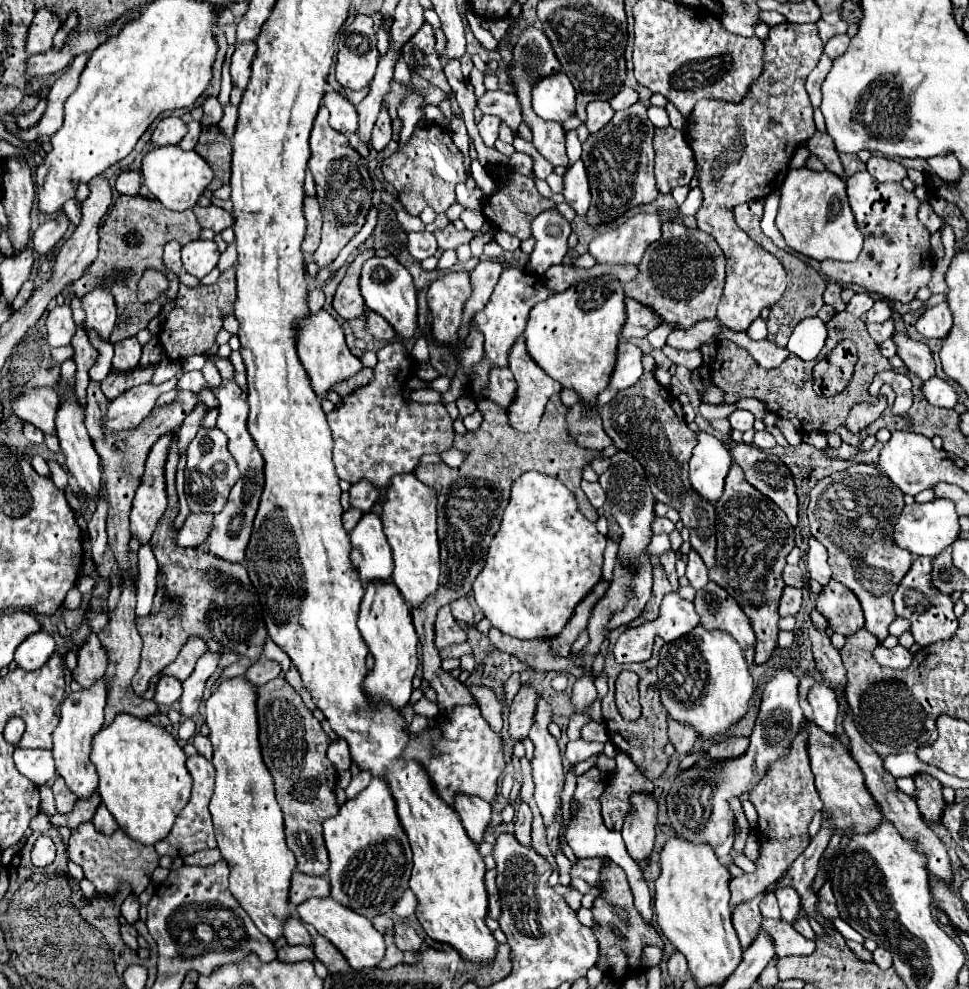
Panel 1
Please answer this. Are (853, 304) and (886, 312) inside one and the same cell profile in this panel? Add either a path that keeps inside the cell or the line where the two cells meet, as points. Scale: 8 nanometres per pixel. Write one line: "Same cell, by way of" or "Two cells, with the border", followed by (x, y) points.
Two cells, with the border (862, 318), (862, 315), (864, 315), (864, 313), (867, 313), (874, 306), (875, 301)

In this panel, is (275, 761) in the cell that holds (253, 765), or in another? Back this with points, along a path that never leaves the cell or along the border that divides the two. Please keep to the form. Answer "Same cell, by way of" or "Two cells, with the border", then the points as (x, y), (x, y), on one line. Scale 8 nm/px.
Two cells, with the border (257, 688), (256, 713), (261, 754), (274, 780), (275, 796), (283, 811), (286, 840)

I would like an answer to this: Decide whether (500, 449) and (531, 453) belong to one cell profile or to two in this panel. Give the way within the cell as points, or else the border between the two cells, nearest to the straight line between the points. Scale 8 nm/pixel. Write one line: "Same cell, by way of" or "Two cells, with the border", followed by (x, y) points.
Same cell, by way of (516, 451)

